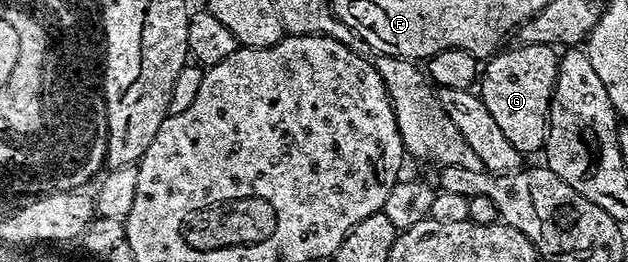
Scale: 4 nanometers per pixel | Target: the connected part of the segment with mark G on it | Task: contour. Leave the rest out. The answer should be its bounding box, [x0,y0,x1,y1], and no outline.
[477,43,560,155]

